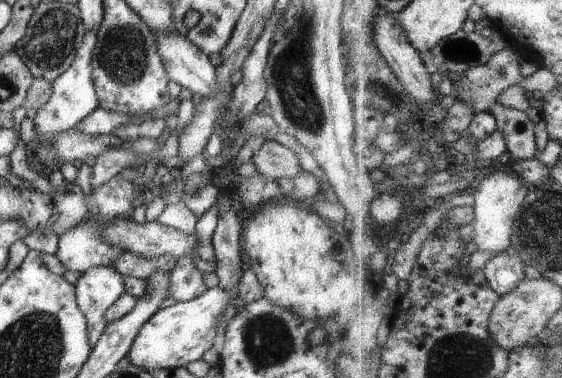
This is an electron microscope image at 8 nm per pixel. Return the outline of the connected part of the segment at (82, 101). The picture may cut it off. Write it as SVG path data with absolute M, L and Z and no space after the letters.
M95 30L84 32L81 45L75 52L71 65L51 81L51 95L47 98L47 103L44 103L43 107L36 111L32 119L36 134L26 145L26 151L34 154L34 163L36 164L36 169L34 170L43 178L47 178L54 170L59 170L56 169L54 164L56 155L50 148L50 142L60 133L67 131L70 127L74 127L80 119L89 115L98 106L90 74L91 52L95 42Z

